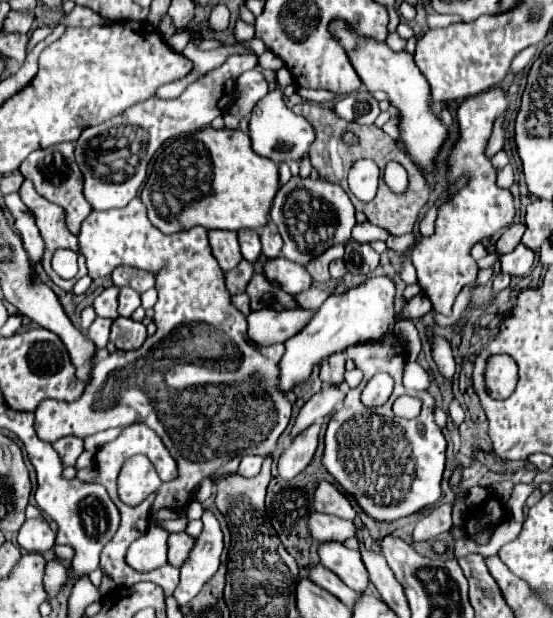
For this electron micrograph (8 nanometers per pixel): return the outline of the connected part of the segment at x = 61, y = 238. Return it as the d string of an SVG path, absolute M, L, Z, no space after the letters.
M25 180L21 190L19 190L23 202L27 204L27 208L33 212L35 220L37 220L37 226L41 230L41 236L45 240L45 256L43 256L43 268L45 272L49 274L49 278L63 290L71 290L73 284L83 278L87 274L87 268L85 268L85 262L79 262L79 272L75 278L71 280L63 280L59 278L53 268L51 268L51 258L53 258L53 252L57 248L69 248L69 250L77 250L77 236L69 232L67 224L65 224L65 214L63 214L63 208L49 202L49 200L43 200L43 196L37 194L35 186L31 180Z

